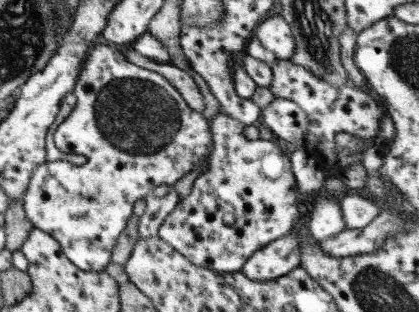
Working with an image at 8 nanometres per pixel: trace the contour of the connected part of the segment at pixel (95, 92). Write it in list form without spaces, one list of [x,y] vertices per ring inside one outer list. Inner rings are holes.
[[[94,41],[92,46],[88,48],[88,53],[84,58],[81,68],[79,68],[79,76],[75,81],[73,93],[76,96],[75,106],[70,110],[67,118],[63,118],[63,122],[55,128],[53,133],[53,142],[57,149],[62,153],[73,153],[83,155],[86,161],[80,165],[74,165],[67,161],[45,161],[42,165],[33,169],[28,180],[26,191],[22,196],[22,208],[24,216],[29,220],[33,229],[42,230],[44,234],[51,236],[55,242],[59,244],[62,254],[73,263],[79,270],[86,272],[104,271],[110,262],[110,255],[113,246],[120,233],[122,233],[127,220],[132,216],[133,210],[136,208],[135,202],[143,200],[147,193],[153,188],[161,185],[174,185],[179,178],[183,178],[187,172],[191,172],[202,164],[202,160],[210,154],[212,148],[212,136],[210,135],[210,126],[201,115],[200,112],[194,111],[187,106],[183,97],[165,80],[160,74],[151,72],[146,68],[135,66],[132,62],[128,62],[123,53],[118,48],[106,44],[104,41]]]

